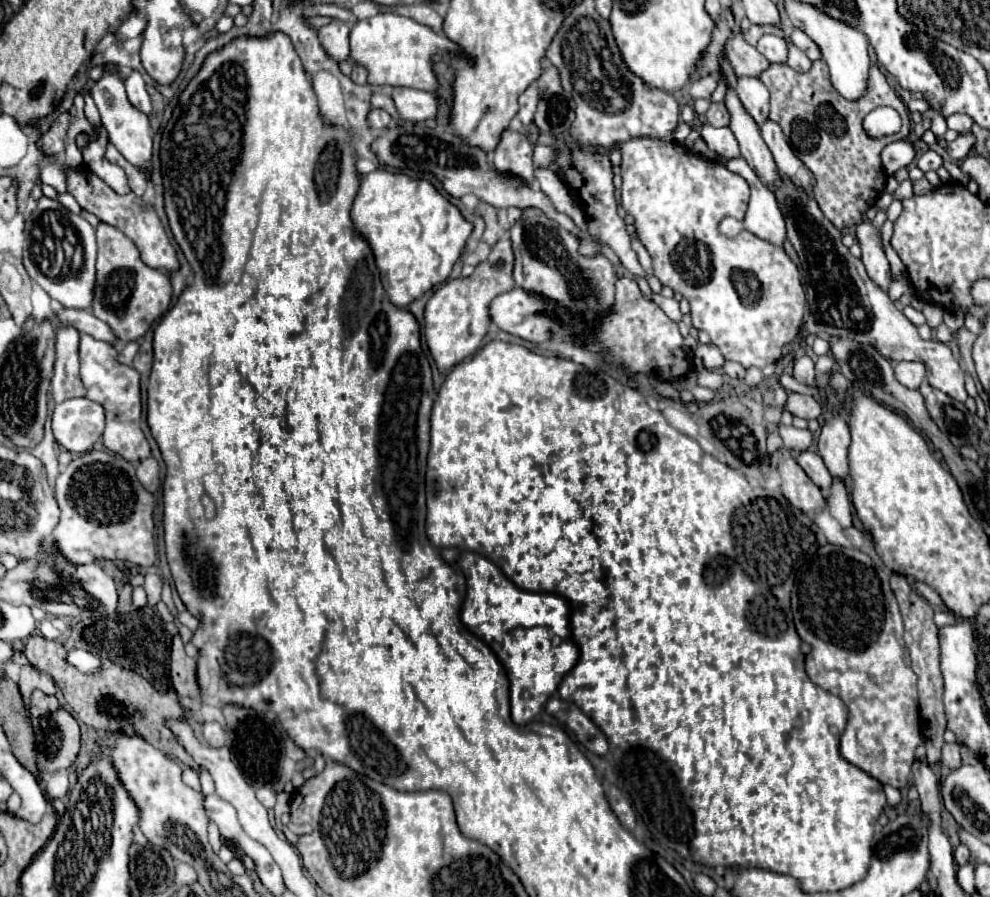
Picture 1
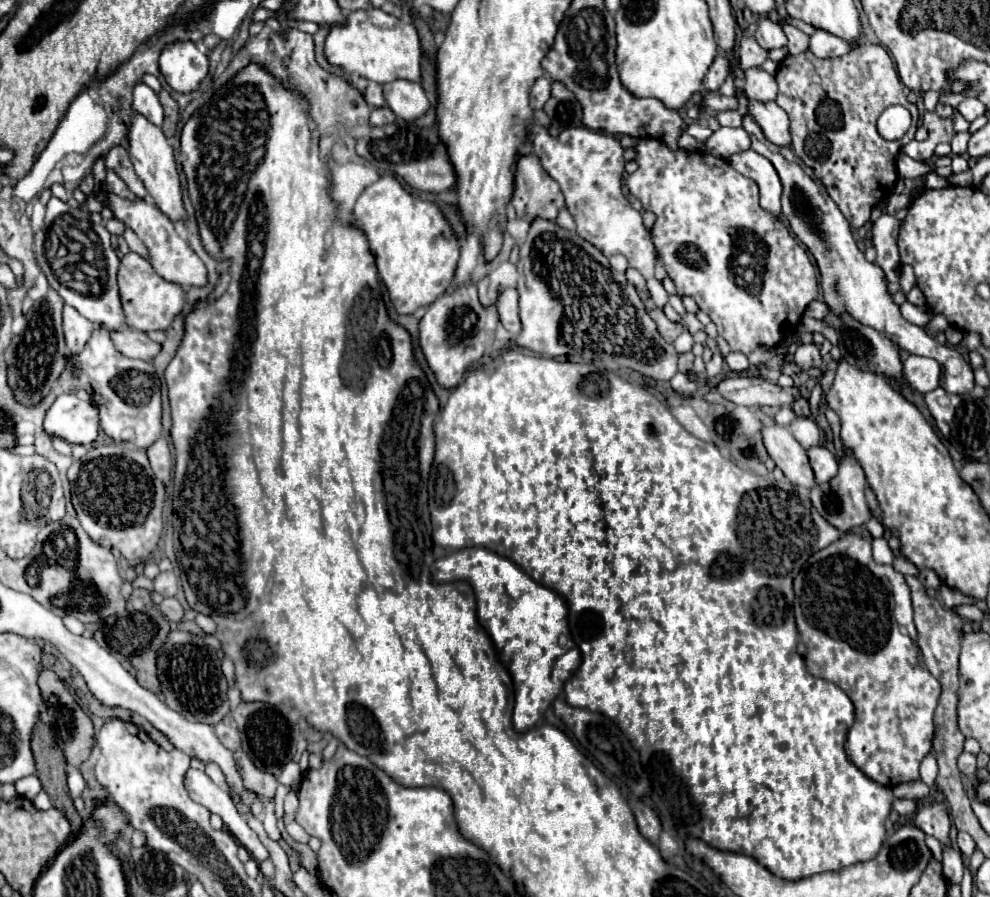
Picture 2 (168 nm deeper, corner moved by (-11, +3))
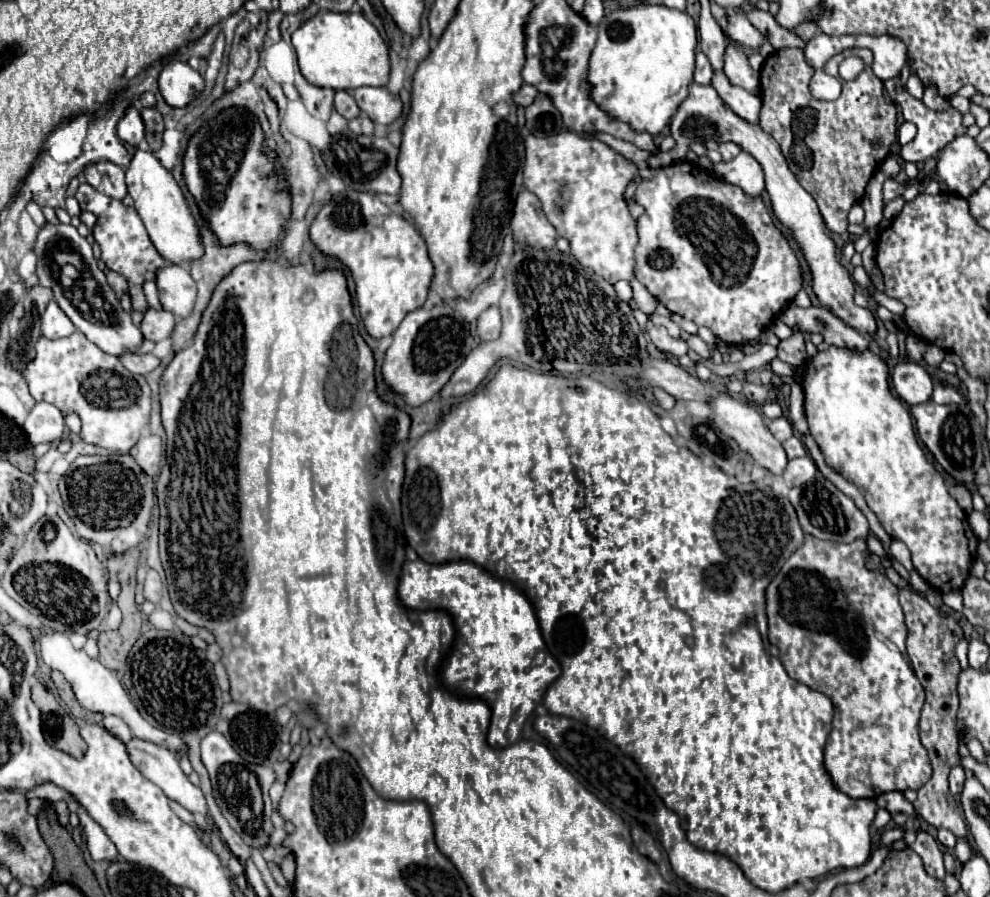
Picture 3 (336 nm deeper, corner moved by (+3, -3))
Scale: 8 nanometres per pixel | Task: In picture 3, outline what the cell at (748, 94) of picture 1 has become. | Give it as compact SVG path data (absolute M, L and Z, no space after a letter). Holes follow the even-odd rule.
M728 44L724 54L724 72L728 80L736 86L742 86L748 92L758 92L760 74L754 72L748 64L748 54L738 44Z

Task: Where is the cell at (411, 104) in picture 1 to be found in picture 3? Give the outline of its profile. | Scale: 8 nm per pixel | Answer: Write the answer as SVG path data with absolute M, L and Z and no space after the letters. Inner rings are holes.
M356 88L350 92L362 112L370 116L374 124L392 124L400 112L402 112L402 102L392 96L386 88Z

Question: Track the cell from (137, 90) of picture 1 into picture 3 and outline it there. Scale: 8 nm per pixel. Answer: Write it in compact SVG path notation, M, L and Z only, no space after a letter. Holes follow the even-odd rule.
M130 106L130 110L126 110L124 118L118 122L118 136L122 142L130 144L130 146L140 146L144 140L144 122L140 118L140 112Z

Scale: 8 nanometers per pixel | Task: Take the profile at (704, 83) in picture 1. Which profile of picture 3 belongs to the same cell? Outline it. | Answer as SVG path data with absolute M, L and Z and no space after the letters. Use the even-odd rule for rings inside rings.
M698 50L696 52L696 70L694 70L694 80L698 82L698 84L710 84L710 80L712 80L712 66L710 66L710 60L708 60L708 56L702 52L702 50Z

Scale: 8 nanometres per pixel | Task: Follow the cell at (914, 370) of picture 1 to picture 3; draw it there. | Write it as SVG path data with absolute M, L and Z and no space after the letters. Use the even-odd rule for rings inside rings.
M900 362L892 372L892 384L896 394L910 406L924 404L932 396L934 380L924 366L916 362Z

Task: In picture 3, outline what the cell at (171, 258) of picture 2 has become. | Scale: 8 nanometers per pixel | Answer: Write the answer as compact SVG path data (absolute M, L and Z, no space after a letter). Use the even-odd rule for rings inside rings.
M166 264L164 268L160 268L156 286L164 310L172 312L176 318L190 316L196 302L196 282L184 266Z

